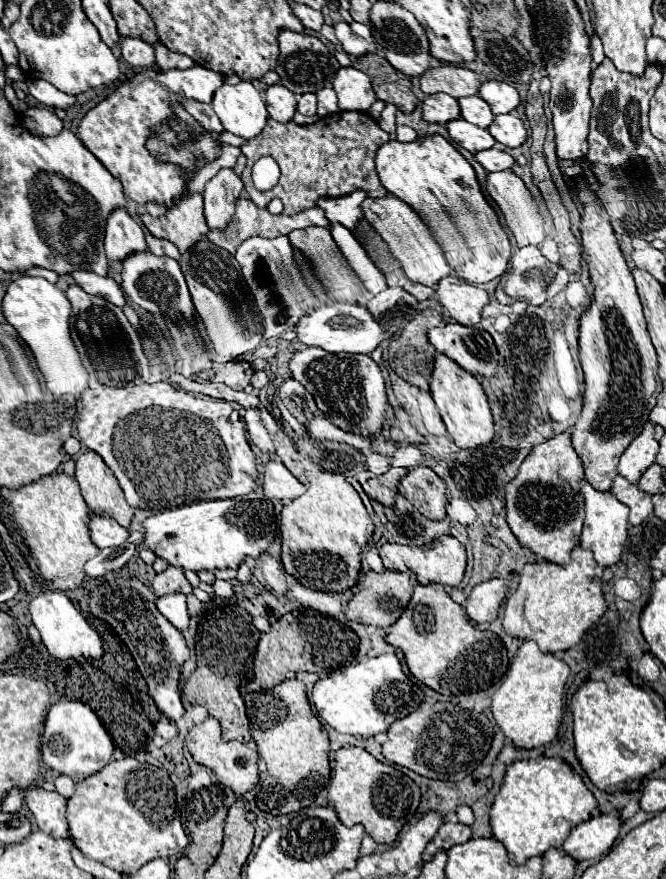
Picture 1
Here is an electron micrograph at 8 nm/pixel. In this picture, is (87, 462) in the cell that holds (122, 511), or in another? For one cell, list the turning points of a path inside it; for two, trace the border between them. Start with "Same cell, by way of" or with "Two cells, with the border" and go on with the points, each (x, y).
Same cell, by way of (104, 489)

